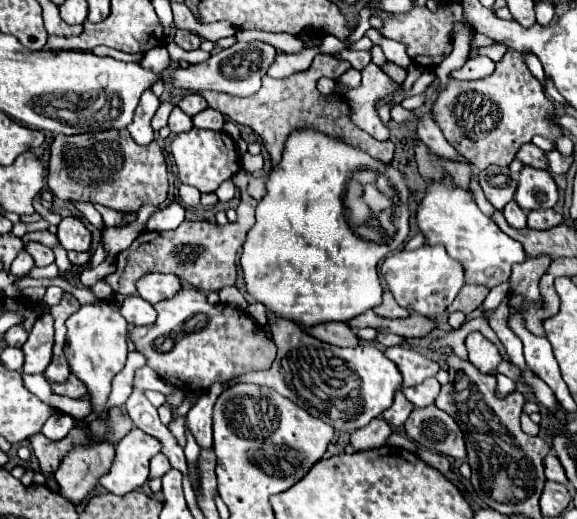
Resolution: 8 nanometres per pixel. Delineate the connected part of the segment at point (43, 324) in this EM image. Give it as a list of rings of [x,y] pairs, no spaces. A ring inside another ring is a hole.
[[[44,315],[34,323],[30,337],[22,347],[26,355],[22,371],[44,373],[52,361],[52,347],[54,347],[54,319],[52,315]]]

